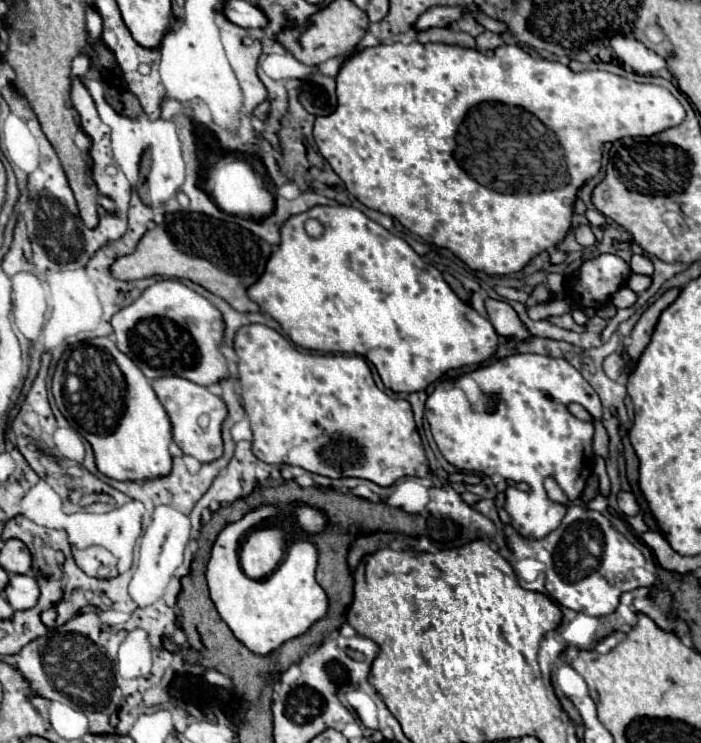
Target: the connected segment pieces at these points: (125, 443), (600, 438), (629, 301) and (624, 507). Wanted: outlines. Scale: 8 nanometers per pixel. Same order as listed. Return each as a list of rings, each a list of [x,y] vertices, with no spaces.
[[[93,337],[87,341],[81,341],[61,355],[53,385],[51,385],[53,397],[57,401],[59,411],[69,421],[71,427],[75,427],[93,447],[95,451],[95,463],[97,469],[119,481],[135,481],[135,479],[153,479],[159,475],[167,475],[171,471],[171,423],[163,409],[163,405],[157,401],[157,395],[153,393],[151,383],[147,377],[133,365],[125,353],[121,353],[111,337]]]
[[[595,433],[593,451],[595,451],[595,455],[601,455],[603,459],[609,457],[609,435],[607,433]]]
[[[621,285],[621,287],[613,293],[613,299],[611,299],[611,303],[613,303],[615,307],[631,307],[635,301],[637,301],[637,295],[635,295],[635,291],[629,289],[629,285]]]
[[[621,491],[621,493],[619,493],[619,509],[621,509],[625,515],[629,515],[629,517],[637,515],[637,513],[639,513],[639,505],[637,505],[635,495]]]

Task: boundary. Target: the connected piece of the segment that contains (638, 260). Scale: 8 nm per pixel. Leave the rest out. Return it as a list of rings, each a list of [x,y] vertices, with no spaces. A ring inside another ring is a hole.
[[[633,255],[633,264],[630,264],[632,272],[652,277],[654,274],[654,266],[652,262],[642,255]]]

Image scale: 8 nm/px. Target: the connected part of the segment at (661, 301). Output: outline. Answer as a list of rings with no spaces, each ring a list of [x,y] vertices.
[[[669,289],[667,293],[663,293],[653,305],[649,305],[649,309],[639,317],[639,321],[635,323],[633,331],[631,331],[631,343],[627,345],[625,349],[625,355],[627,355],[627,361],[629,363],[637,363],[641,351],[647,347],[649,339],[651,339],[651,333],[653,333],[653,327],[661,315],[661,311],[671,305],[675,301],[675,297],[679,295],[679,289]]]

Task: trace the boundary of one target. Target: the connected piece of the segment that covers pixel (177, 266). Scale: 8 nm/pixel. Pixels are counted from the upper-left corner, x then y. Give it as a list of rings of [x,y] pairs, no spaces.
[[[171,213],[171,223],[149,229],[137,243],[137,249],[113,261],[109,271],[121,281],[145,279],[153,275],[189,279],[225,299],[235,311],[259,311],[247,297],[247,287],[261,277],[269,255],[271,245],[237,223],[203,215],[201,225],[201,215],[193,217],[187,213]]]

